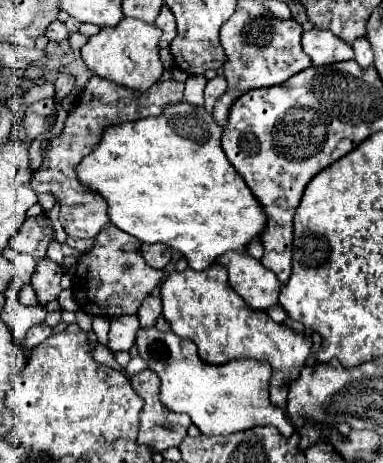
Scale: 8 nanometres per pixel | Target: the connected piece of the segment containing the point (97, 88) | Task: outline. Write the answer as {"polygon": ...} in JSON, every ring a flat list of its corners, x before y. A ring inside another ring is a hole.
{"polygon":[[98,76,90,78,84,92,80,94,78,104,68,114,62,132,48,140,42,166,36,170,32,178,32,190,37,195,50,193,60,198,60,222,68,236,94,238,102,230,102,226,110,222,106,212,106,200,98,192,84,188,84,184,80,184,76,176,76,166,80,164,80,160,98,146,108,126,124,124,128,120,136,122,148,116,162,116,168,104,182,102,182,92,184,84,174,80,156,82,152,88,148,88,148,92,128,92,128,88,118,88,118,84,112,84,110,80,100,80]]}

